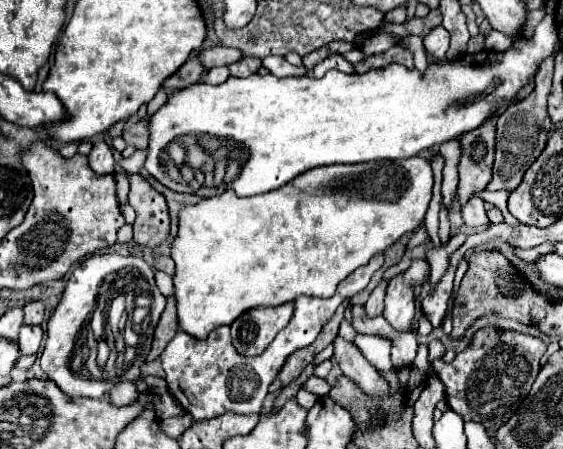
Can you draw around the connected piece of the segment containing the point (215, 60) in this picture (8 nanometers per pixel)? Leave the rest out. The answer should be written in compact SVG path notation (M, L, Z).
M215 46L209 50L203 50L199 54L205 70L213 68L213 66L229 66L231 62L237 62L243 58L243 54L237 48L225 48L225 46Z

